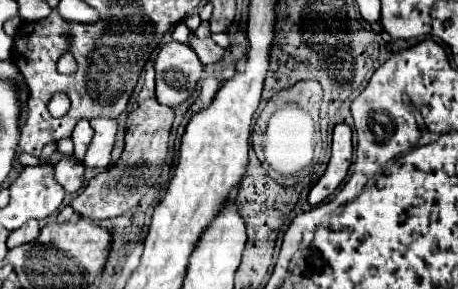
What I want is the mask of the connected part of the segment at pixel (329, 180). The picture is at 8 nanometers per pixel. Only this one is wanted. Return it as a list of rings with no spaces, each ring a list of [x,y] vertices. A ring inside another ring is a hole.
[[[345,123],[335,125],[331,149],[333,149],[333,155],[327,165],[327,171],[309,193],[309,203],[313,207],[323,203],[347,177],[349,165],[353,161],[353,141],[351,141],[351,127],[349,125],[345,125]]]

